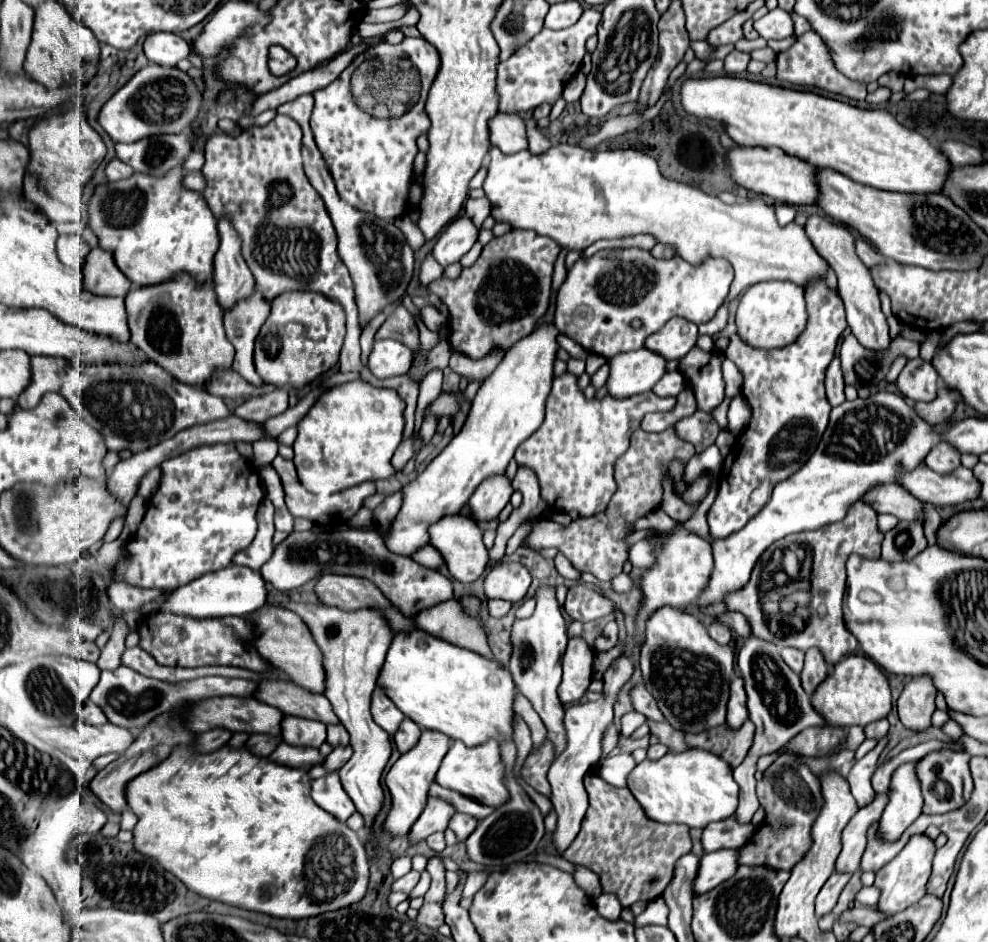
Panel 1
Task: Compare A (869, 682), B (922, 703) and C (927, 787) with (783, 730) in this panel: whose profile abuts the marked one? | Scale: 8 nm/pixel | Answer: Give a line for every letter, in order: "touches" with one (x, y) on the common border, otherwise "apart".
A: touches (818, 712)
B: apart
C: apart

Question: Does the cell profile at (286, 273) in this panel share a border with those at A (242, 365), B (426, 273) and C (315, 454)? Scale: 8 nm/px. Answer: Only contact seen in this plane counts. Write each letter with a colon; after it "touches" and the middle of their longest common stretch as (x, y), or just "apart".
A: touches (262, 296)
B: apart
C: touches (397, 393)

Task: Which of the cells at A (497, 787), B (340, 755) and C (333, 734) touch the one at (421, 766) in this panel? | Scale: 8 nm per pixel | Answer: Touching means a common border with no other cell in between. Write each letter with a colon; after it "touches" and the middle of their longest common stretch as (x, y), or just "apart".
A: touches (442, 760)
B: apart
C: apart

